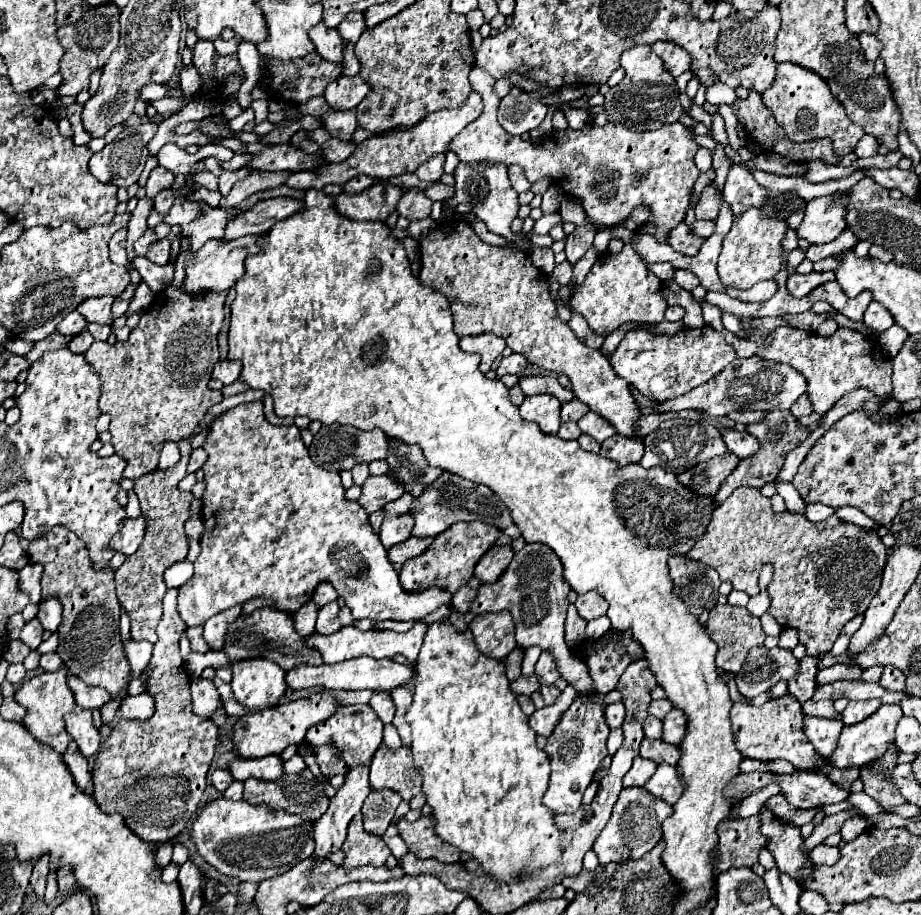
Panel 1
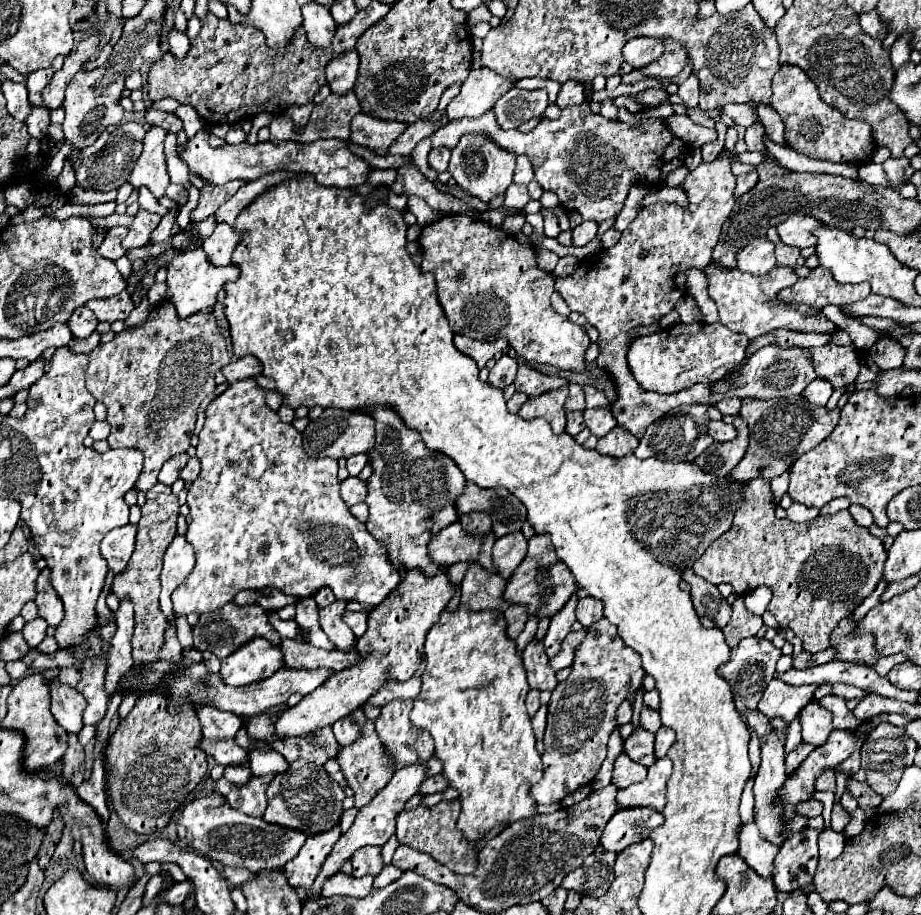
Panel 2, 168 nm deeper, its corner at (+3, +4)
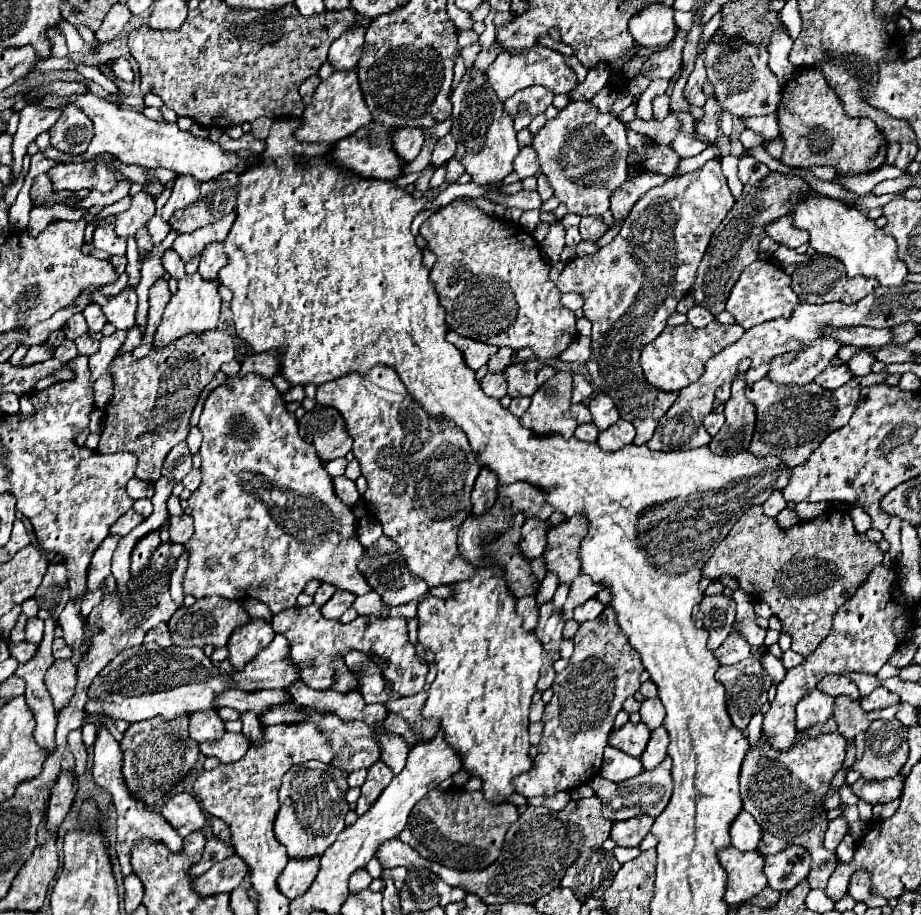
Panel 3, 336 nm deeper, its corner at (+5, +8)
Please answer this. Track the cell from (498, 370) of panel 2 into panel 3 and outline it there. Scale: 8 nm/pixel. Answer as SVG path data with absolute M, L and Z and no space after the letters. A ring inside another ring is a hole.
M487 373L481 379L481 389L487 397L501 399L507 395L507 381L503 379L503 373Z

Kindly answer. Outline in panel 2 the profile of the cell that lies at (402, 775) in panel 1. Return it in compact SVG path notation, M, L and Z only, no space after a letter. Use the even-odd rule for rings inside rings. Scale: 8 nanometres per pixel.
M411 699L393 701L381 709L379 719L375 721L377 735L395 769L425 763L433 757L433 739L409 723L411 703Z

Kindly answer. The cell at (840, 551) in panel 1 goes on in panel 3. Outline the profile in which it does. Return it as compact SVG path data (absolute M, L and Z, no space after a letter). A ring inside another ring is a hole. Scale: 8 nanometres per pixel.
M755 505L719 543L703 567L703 575L709 579L731 575L753 599L769 603L773 615L781 619L783 631L793 637L791 649L807 657L829 635L835 611L881 561L879 545L855 531L847 511L827 511L819 519L803 521L785 531L777 525L777 519L763 515L761 505Z

